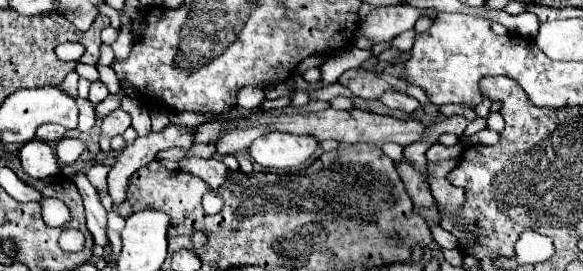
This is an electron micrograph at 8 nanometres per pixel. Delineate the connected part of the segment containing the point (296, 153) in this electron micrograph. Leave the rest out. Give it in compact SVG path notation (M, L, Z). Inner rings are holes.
M268 133L252 141L248 155L264 169L288 169L302 165L318 147L318 141L310 135Z

